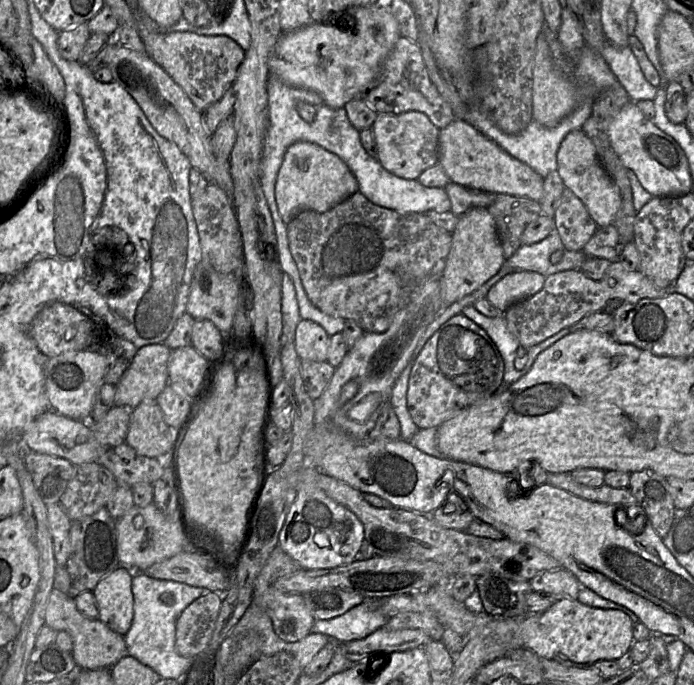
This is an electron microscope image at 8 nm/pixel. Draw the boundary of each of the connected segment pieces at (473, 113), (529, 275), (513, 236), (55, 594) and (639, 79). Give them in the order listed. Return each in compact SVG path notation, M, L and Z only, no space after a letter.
M582 102L574 111L554 127L545 127L533 120L525 130L517 135L504 133L490 119L479 113L476 109L470 109L469 106L464 120L499 145L510 156L528 165L542 178L545 178L550 172L557 170L557 152L563 139L569 132L582 128L584 122L591 115L592 107L592 102Z
M516 271L499 280L487 293L488 302L504 312L521 299L529 298L539 292L545 277L532 271Z
M496 194L487 209L495 221L506 260L522 246L521 236L525 228L540 216L540 204L525 197Z
M53 588L46 609L46 625L57 630L66 631L73 640L72 656L79 669L111 668L127 655L124 635L108 627L100 619L90 619L80 612L74 597L57 588Z
M606 40L605 45L601 51L601 55L610 67L611 71L614 73L614 75L617 78L617 81L624 87L624 89L629 94L629 97L632 101L640 101L640 100L654 100L658 91L658 88L665 88L665 87L655 87L652 84L650 84L647 79L645 78L640 65L633 54L631 48L629 46L626 47L617 47L610 43L608 40Z

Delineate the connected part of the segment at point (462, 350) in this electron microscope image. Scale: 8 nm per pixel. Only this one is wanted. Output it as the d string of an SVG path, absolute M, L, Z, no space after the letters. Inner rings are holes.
M457 314L427 341L411 370L407 407L419 429L438 428L462 409L504 388L504 361L484 329Z

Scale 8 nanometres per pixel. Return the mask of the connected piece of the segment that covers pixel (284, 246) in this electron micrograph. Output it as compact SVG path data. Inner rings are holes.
M273 74L267 79L268 94L268 127L260 159L260 185L266 198L275 227L279 264L283 273L287 273L293 282L299 315L301 319L312 320L319 324L331 337L341 333L345 319L325 314L312 304L307 297L301 282L297 265L291 255L287 237L287 227L283 222L276 203L275 184L286 150L298 141L306 141L319 145L325 150L337 155L345 162L358 182L358 192L362 193L372 203L399 213L426 213L428 211L451 211L451 202L444 188L426 187L417 179L409 180L395 176L385 170L376 158L371 157L363 148L360 133L351 124L344 108L332 108L323 104L321 96L310 89L295 87L282 81ZM304 101L317 106L315 119L306 122L296 110L296 104Z

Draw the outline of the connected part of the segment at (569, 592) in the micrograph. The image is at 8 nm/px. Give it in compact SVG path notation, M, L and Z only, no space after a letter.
M563 568L540 572L529 582L534 592L544 593L557 600L577 599L581 590L581 584L575 576Z

